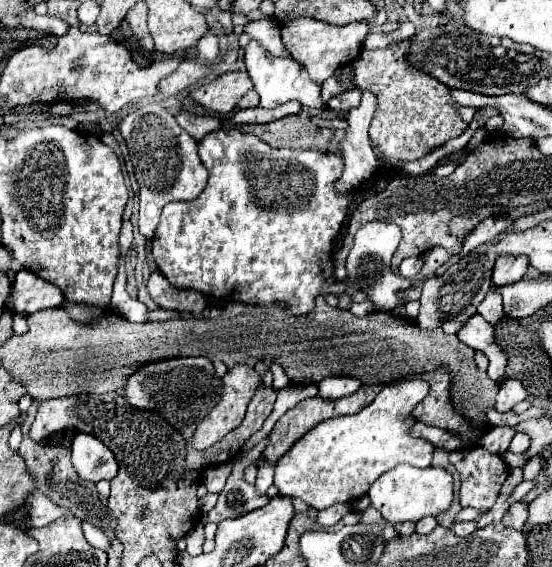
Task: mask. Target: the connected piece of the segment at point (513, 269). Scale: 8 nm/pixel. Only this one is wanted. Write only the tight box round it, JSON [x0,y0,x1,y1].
[492,254,528,286]

